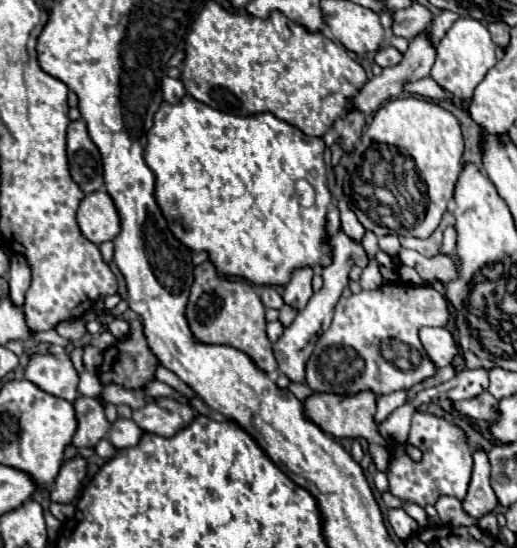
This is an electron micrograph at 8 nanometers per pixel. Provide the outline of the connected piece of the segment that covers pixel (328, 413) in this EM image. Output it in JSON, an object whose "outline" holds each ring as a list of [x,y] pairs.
{"outline":[[[363,391],[353,397],[341,397],[341,395],[331,395],[331,393],[313,393],[303,401],[303,411],[307,419],[311,419],[317,427],[321,427],[325,433],[331,433],[333,437],[365,437],[369,441],[369,451],[373,455],[373,461],[379,471],[387,469],[387,459],[391,455],[391,445],[379,435],[377,425],[373,421],[375,415],[375,395],[371,391]]]}

